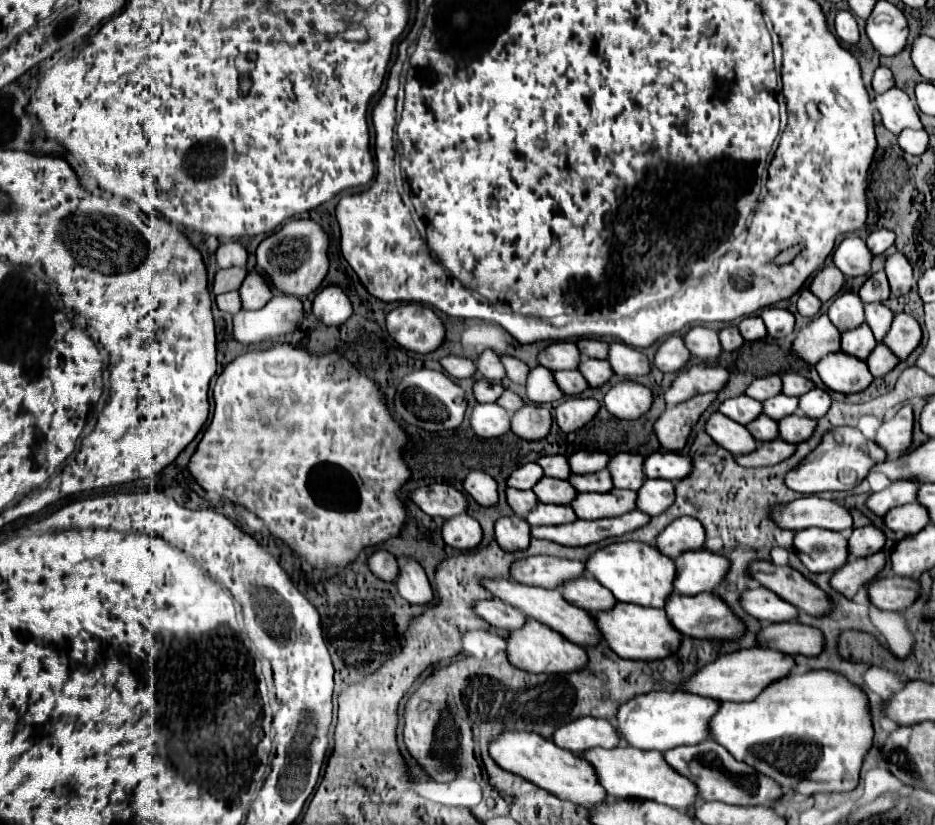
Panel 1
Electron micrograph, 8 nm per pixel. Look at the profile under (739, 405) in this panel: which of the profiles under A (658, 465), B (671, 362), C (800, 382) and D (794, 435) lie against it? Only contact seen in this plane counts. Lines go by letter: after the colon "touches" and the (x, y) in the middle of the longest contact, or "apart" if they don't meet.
A: apart
B: apart
C: apart
D: apart

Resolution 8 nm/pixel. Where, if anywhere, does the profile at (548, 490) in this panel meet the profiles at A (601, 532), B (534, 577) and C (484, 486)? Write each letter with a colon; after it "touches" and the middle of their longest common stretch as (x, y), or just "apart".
A: apart
B: apart
C: apart

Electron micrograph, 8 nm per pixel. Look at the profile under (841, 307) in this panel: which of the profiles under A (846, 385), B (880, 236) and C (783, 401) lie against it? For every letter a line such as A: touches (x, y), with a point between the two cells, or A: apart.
A: apart
B: apart
C: apart

